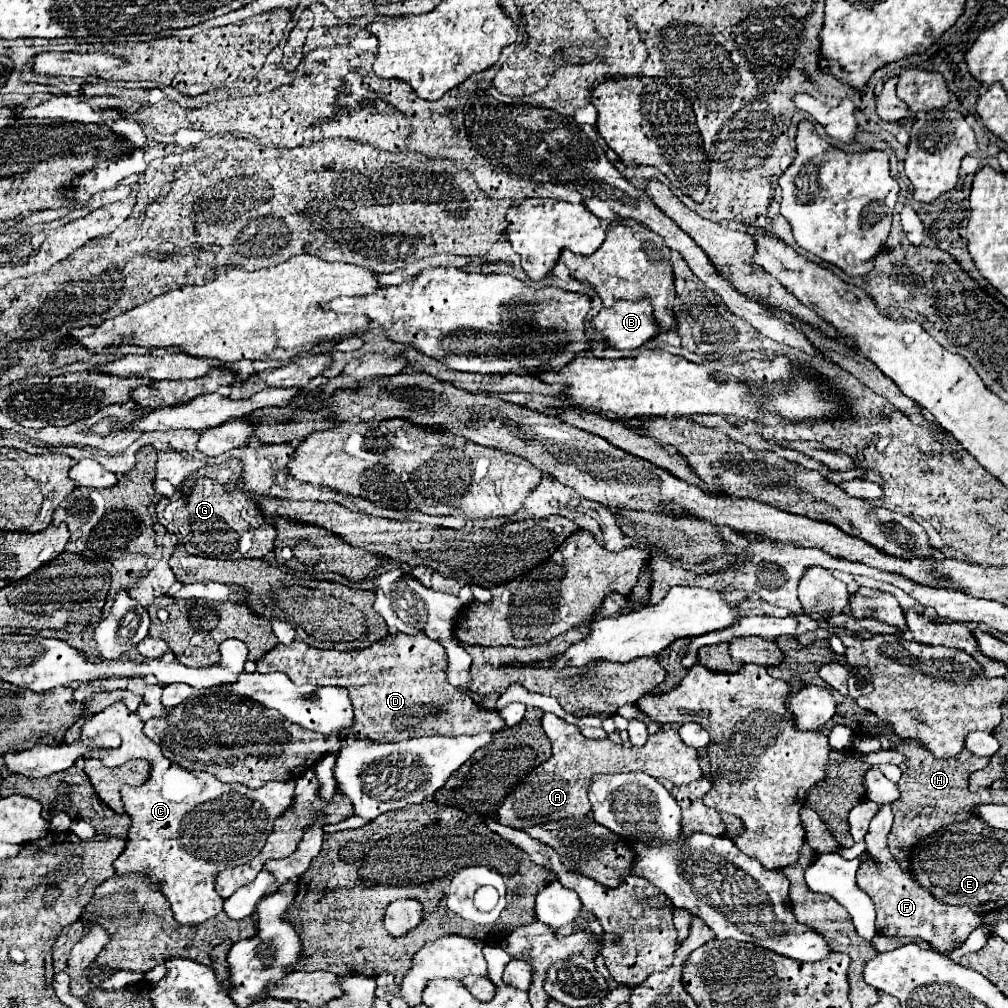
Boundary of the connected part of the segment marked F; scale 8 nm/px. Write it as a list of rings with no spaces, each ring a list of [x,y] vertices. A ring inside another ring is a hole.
[[[890,804],[882,806],[870,822],[870,830],[866,834],[866,854],[868,860],[860,864],[856,882],[858,886],[872,898],[876,906],[876,930],[882,936],[916,936],[928,942],[936,952],[948,956],[952,950],[960,948],[968,934],[982,926],[982,916],[974,914],[966,906],[950,906],[932,896],[930,890],[922,888],[912,874],[904,872],[888,850],[886,836],[892,828],[892,808]]]

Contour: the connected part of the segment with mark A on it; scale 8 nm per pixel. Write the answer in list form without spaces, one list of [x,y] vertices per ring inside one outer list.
[[[554,714],[542,716],[542,728],[552,742],[552,756],[548,762],[542,762],[524,780],[504,798],[504,804],[498,808],[498,822],[516,830],[524,830],[534,824],[544,824],[548,820],[562,818],[584,818],[590,812],[588,802],[588,784],[592,776],[600,772],[648,772],[654,778],[666,778],[674,786],[690,784],[702,778],[698,766],[698,754],[694,748],[686,746],[676,730],[656,732],[640,748],[614,744],[612,740],[588,740],[576,726],[564,722]]]

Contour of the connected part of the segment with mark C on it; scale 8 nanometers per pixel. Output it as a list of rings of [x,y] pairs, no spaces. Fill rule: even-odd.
[[[116,702],[88,718],[80,734],[82,740],[106,730],[116,730],[122,736],[120,748],[92,752],[92,758],[98,758],[108,768],[136,758],[146,758],[152,766],[146,784],[122,786],[122,802],[132,818],[132,826],[126,850],[116,858],[114,868],[118,876],[140,874],[158,884],[180,924],[202,924],[222,912],[224,900],[214,890],[214,876],[228,866],[246,864],[258,856],[272,832],[274,820],[294,800],[294,780],[268,782],[258,790],[250,790],[242,784],[224,784],[208,772],[188,772],[170,762],[160,746],[142,732],[142,726],[142,720],[124,702]]]

